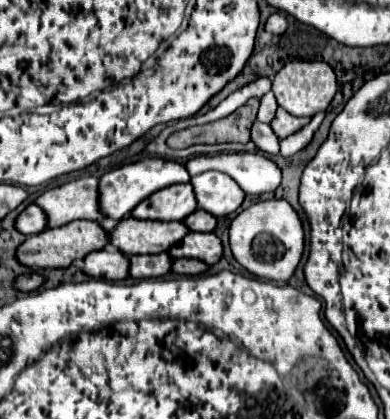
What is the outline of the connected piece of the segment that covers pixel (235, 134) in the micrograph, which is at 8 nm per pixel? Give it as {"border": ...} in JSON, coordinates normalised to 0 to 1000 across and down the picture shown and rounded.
{"border":[[[651,232],[641,236],[626,255],[615,255],[605,270],[559,284],[549,294],[528,298],[503,298],[482,303],[467,313],[446,313],[426,346],[441,356],[472,356],[503,341],[579,341],[579,337],[605,337],[605,341],[636,341],[641,337],[641,303],[656,284],[667,236]]]}

